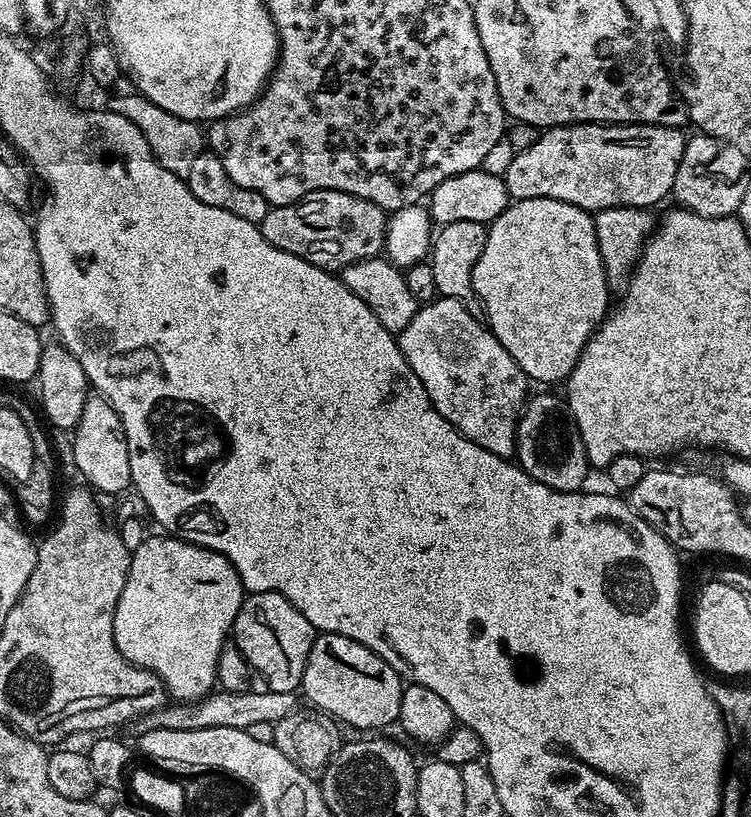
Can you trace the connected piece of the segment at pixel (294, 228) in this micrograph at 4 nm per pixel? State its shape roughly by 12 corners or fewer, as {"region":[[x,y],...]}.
{"region":[[342,190],[269,207],[262,238],[319,268],[384,252],[389,213]]}

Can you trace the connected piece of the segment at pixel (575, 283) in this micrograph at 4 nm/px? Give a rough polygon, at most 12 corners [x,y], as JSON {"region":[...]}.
{"region":[[512,200],[472,285],[529,381],[610,311],[592,216]]}

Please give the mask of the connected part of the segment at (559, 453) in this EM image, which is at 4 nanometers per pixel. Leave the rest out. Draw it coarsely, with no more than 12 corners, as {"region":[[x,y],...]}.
{"region":[[533,395],[516,427],[530,478],[579,492],[590,473],[567,403]]}

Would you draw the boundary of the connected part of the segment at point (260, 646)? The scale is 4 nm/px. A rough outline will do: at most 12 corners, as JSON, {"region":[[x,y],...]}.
{"region":[[249,593],[230,634],[269,691],[301,687],[318,633],[284,595]]}

